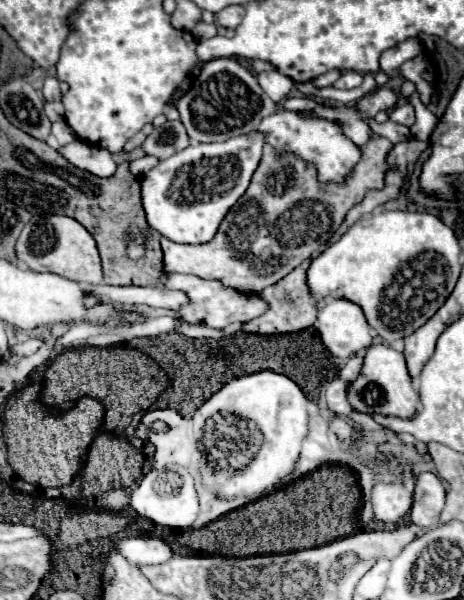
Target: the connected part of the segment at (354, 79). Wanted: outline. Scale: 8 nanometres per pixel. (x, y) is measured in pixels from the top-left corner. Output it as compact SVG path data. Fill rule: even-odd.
M346 71L342 73L342 77L334 83L336 89L354 89L362 83L362 73L356 73L356 71Z

